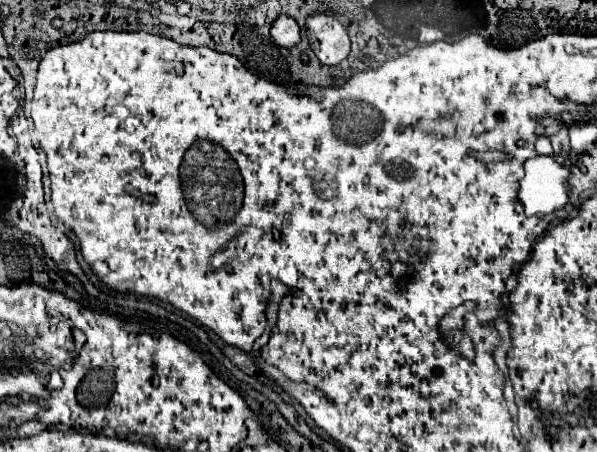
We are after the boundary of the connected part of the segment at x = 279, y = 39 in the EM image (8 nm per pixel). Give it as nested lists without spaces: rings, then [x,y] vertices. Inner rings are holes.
[[[281,16],[273,22],[271,26],[271,36],[273,40],[279,44],[279,46],[285,46],[285,48],[293,48],[299,44],[301,40],[301,32],[299,32],[299,26],[293,18],[289,16]]]

